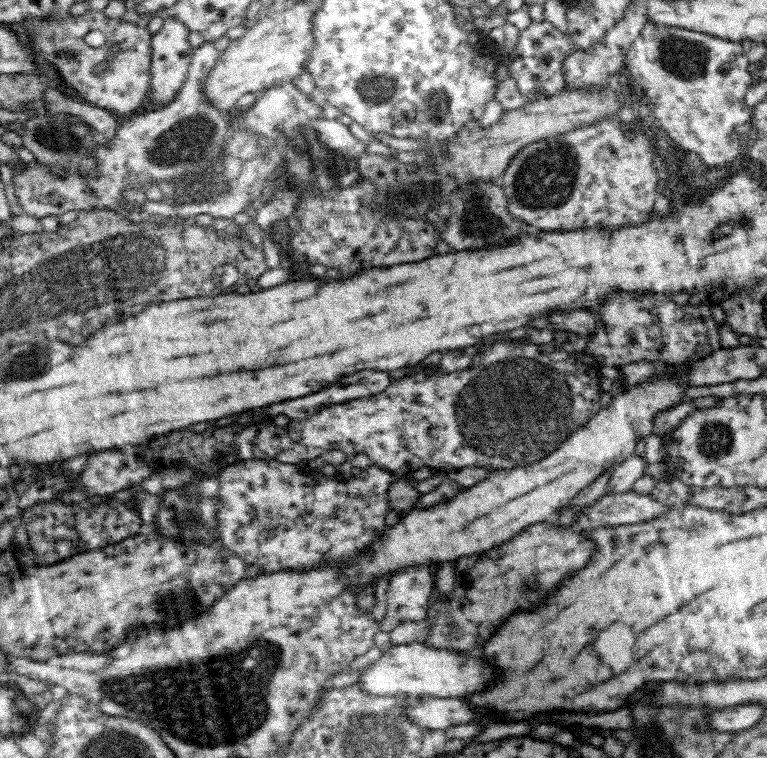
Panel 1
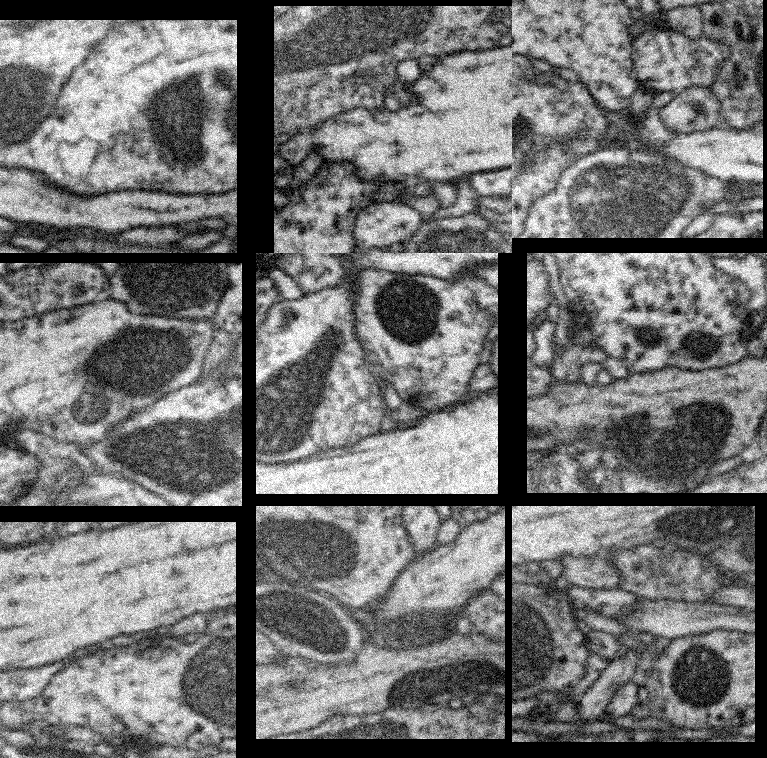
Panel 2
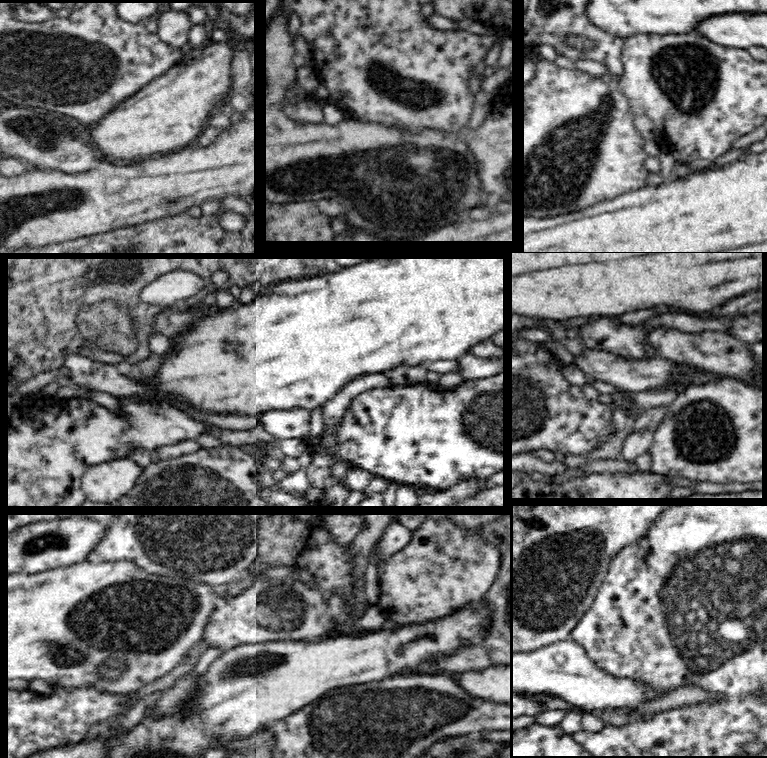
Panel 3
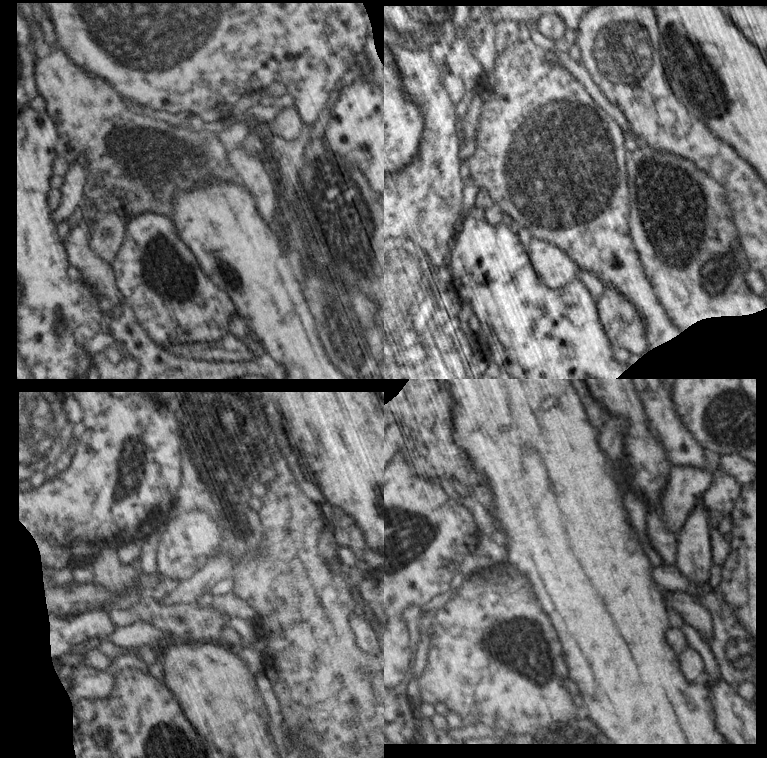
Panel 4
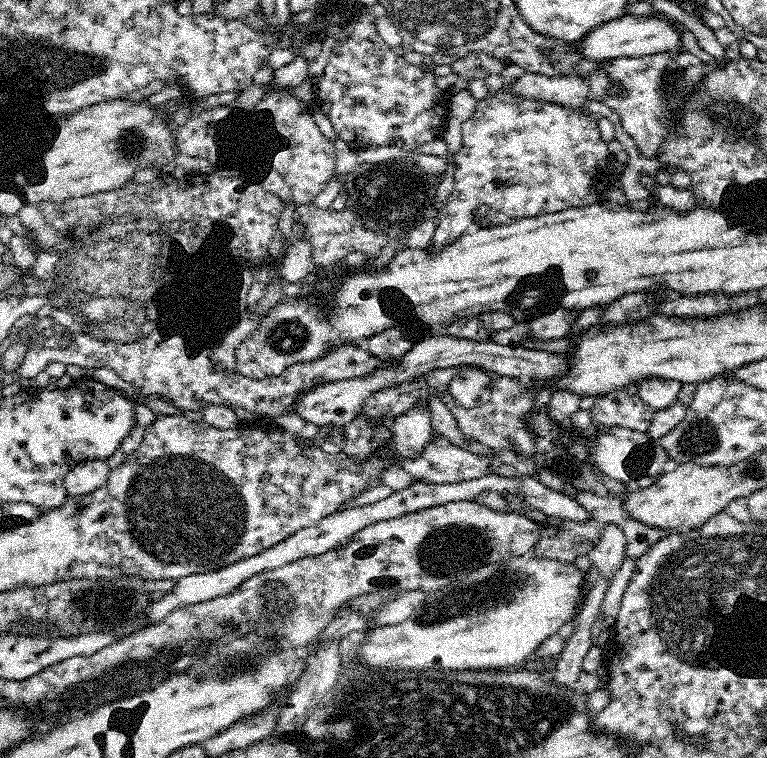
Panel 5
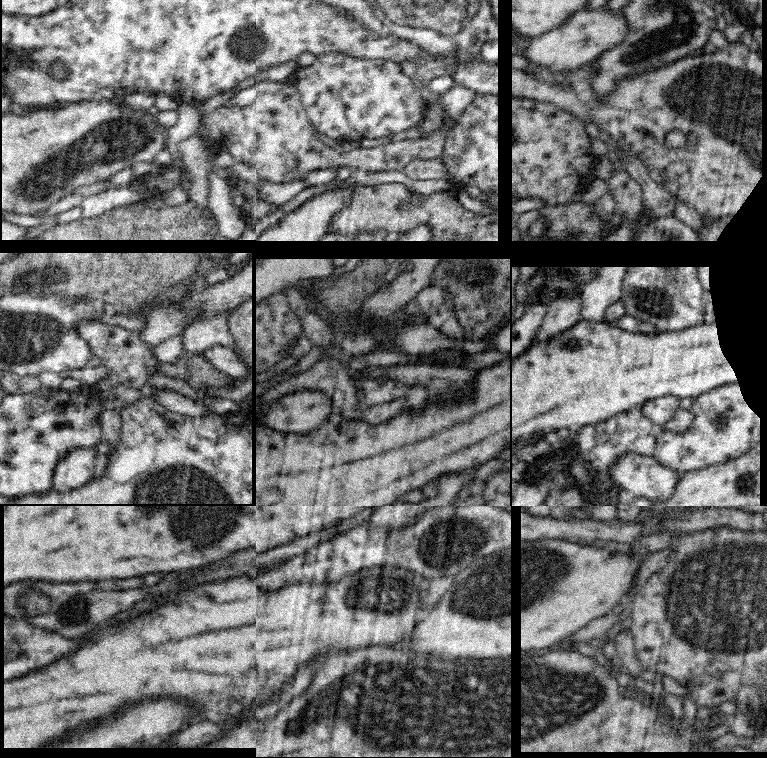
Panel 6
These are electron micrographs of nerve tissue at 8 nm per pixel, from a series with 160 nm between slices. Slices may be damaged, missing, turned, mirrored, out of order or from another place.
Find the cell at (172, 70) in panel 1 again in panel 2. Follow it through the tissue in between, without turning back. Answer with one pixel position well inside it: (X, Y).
(422, 520)

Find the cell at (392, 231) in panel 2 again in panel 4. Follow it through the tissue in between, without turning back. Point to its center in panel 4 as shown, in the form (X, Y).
(551, 263)

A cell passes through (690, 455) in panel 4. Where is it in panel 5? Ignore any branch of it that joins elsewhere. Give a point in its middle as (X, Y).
(765, 375)

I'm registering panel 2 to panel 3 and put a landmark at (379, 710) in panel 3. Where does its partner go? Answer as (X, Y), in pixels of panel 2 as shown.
(632, 181)

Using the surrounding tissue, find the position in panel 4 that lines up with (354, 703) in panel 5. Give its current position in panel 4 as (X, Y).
(337, 329)

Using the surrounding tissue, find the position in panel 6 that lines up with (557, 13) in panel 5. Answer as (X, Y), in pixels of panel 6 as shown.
(552, 1)

